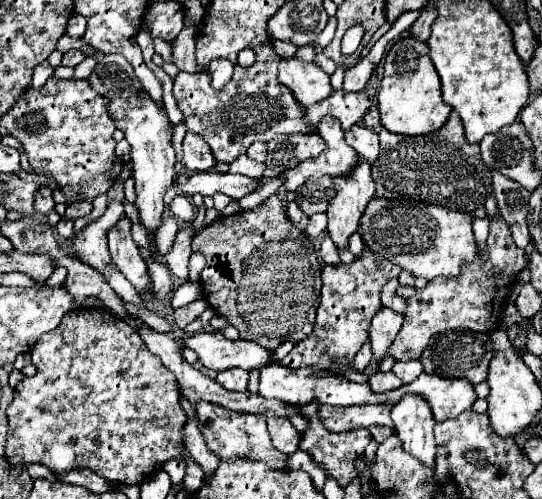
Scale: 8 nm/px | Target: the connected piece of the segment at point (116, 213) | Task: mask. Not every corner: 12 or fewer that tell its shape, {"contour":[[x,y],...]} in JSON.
{"contour":[[111,202],[103,216],[77,232],[75,258],[101,270],[123,302],[147,308],[111,262],[107,232],[123,216]]}

